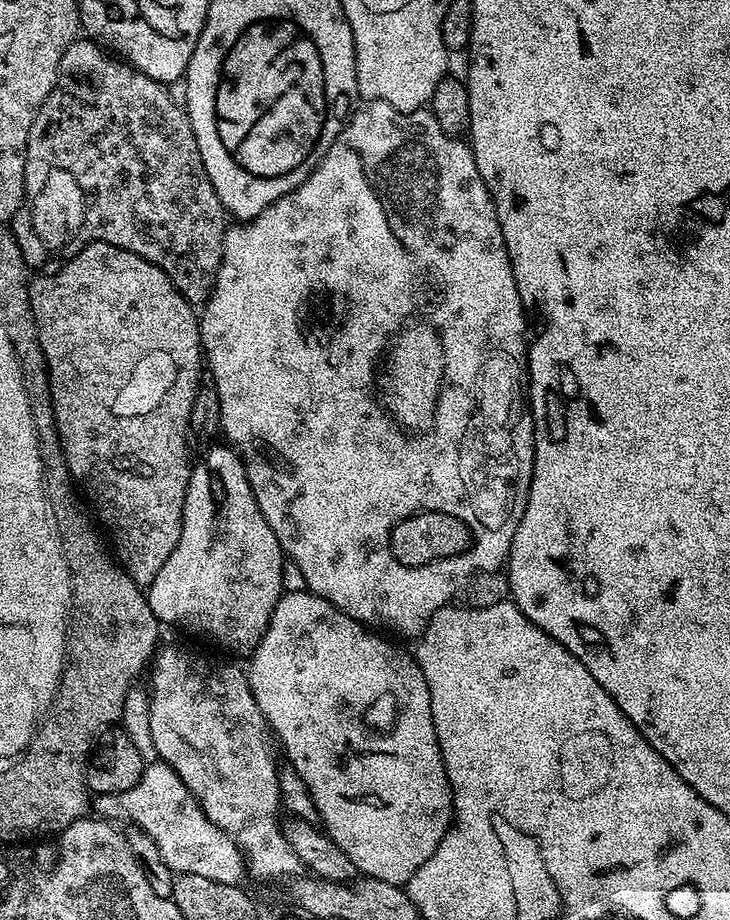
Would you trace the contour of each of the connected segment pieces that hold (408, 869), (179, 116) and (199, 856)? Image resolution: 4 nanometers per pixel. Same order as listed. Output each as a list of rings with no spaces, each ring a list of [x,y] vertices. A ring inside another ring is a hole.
[[[307,590],[303,592],[285,592],[280,597],[278,606],[274,606],[274,614],[270,618],[270,626],[266,626],[266,634],[262,642],[258,642],[252,651],[250,663],[247,665],[250,690],[254,694],[254,702],[258,702],[258,710],[268,720],[268,727],[275,739],[284,747],[288,760],[294,771],[300,775],[316,812],[320,815],[319,823],[328,839],[338,846],[354,862],[357,873],[361,877],[378,878],[382,882],[390,882],[401,886],[438,850],[442,838],[448,832],[454,819],[452,815],[452,787],[442,762],[440,747],[434,734],[434,718],[430,714],[430,690],[426,686],[426,678],[422,674],[419,663],[412,660],[400,648],[395,648],[388,640],[383,640],[379,631],[365,626],[360,621],[350,618],[342,610],[338,610],[331,602],[316,596]]]
[[[91,38],[76,39],[66,50],[66,54],[62,54],[60,73],[56,75],[56,85],[53,86],[51,94],[45,98],[42,106],[36,112],[34,122],[30,126],[26,154],[24,155],[24,201],[20,209],[16,211],[16,215],[12,217],[10,227],[12,237],[18,242],[18,250],[22,250],[22,258],[29,269],[36,270],[39,264],[46,263],[51,256],[60,256],[59,258],[75,256],[88,244],[101,243],[118,246],[122,250],[130,250],[134,254],[138,254],[142,258],[146,258],[146,262],[158,266],[158,270],[162,270],[166,274],[166,278],[170,278],[170,282],[174,282],[177,290],[193,306],[203,306],[208,303],[208,298],[212,295],[212,286],[216,283],[220,263],[224,261],[226,213],[210,182],[210,174],[206,174],[206,166],[202,162],[202,154],[198,150],[198,142],[194,138],[194,130],[187,111],[174,106],[165,85],[142,74],[131,64],[113,58]]]
[[[148,762],[144,765],[144,773],[138,786],[130,786],[130,790],[96,796],[94,812],[97,817],[109,822],[129,820],[132,826],[146,835],[158,846],[158,854],[170,866],[173,873],[202,874],[202,878],[210,878],[210,882],[243,885],[246,880],[244,854],[202,810],[202,806],[186,790],[186,782],[178,778],[178,774],[170,765],[163,762]]]

